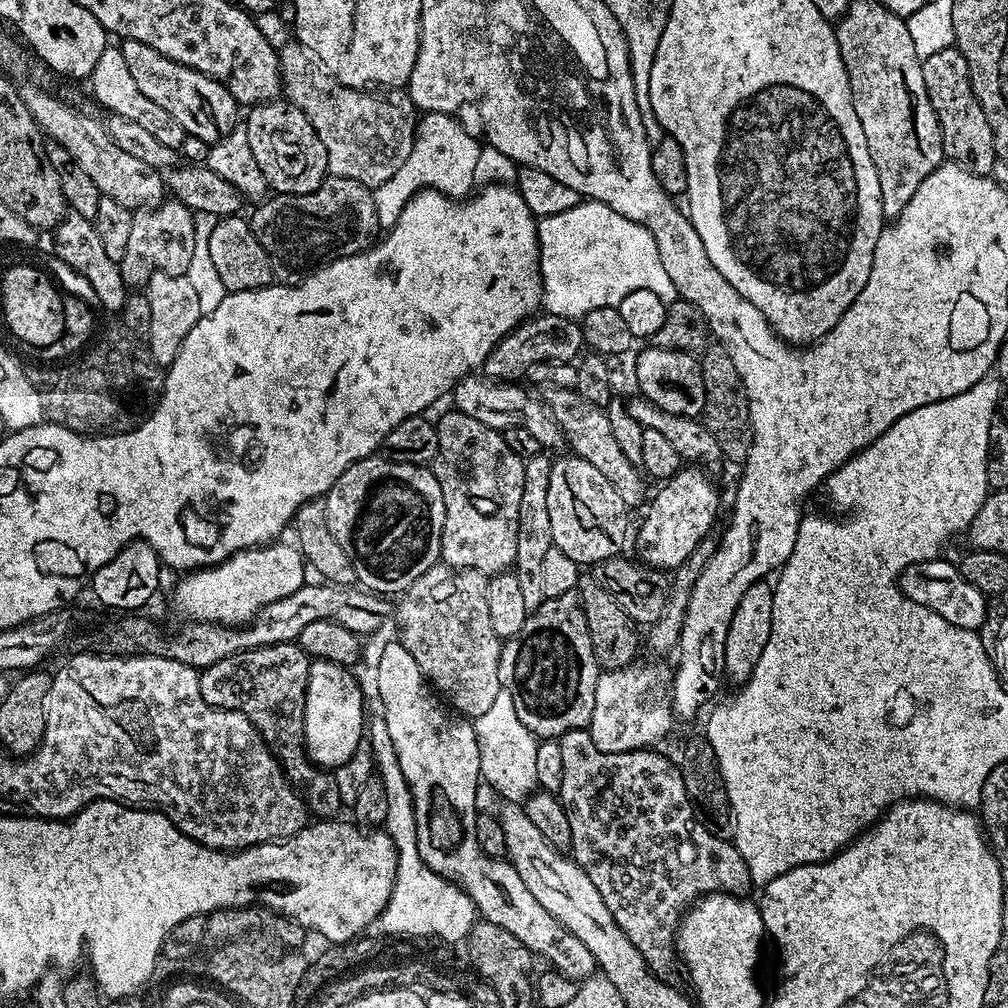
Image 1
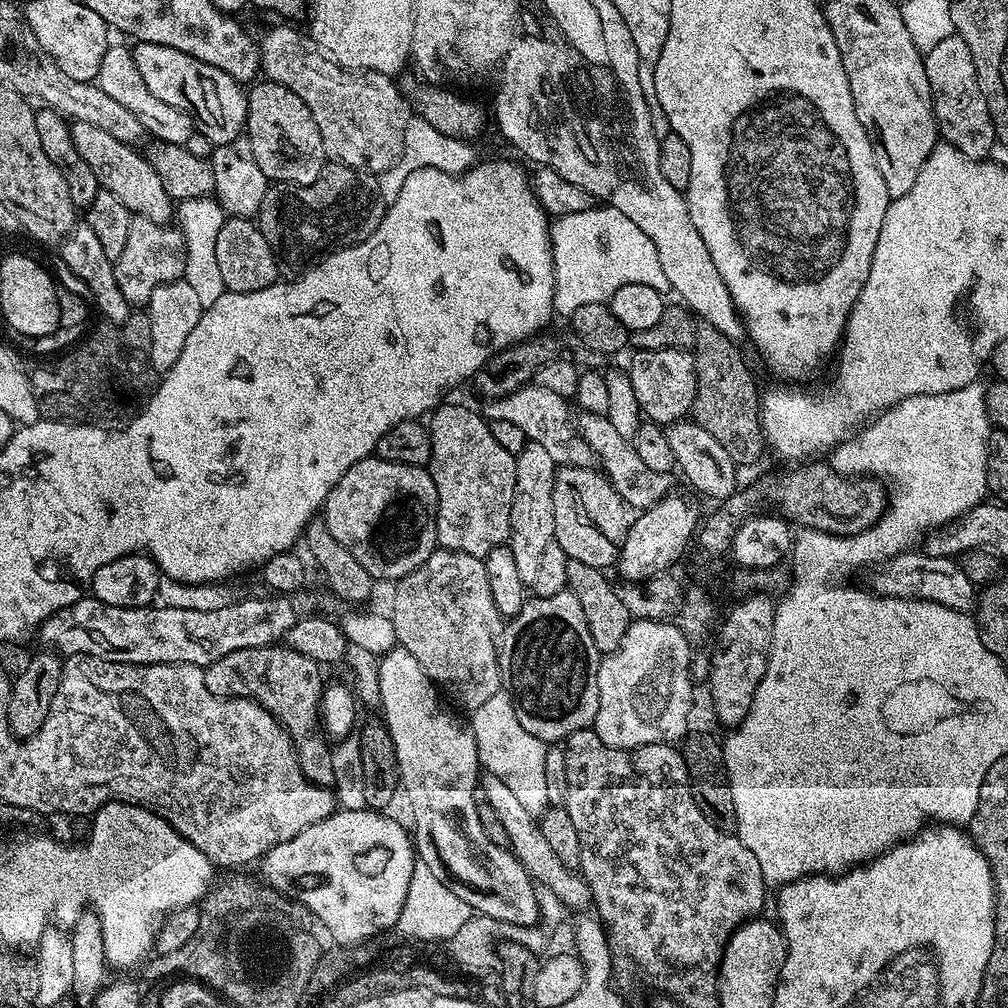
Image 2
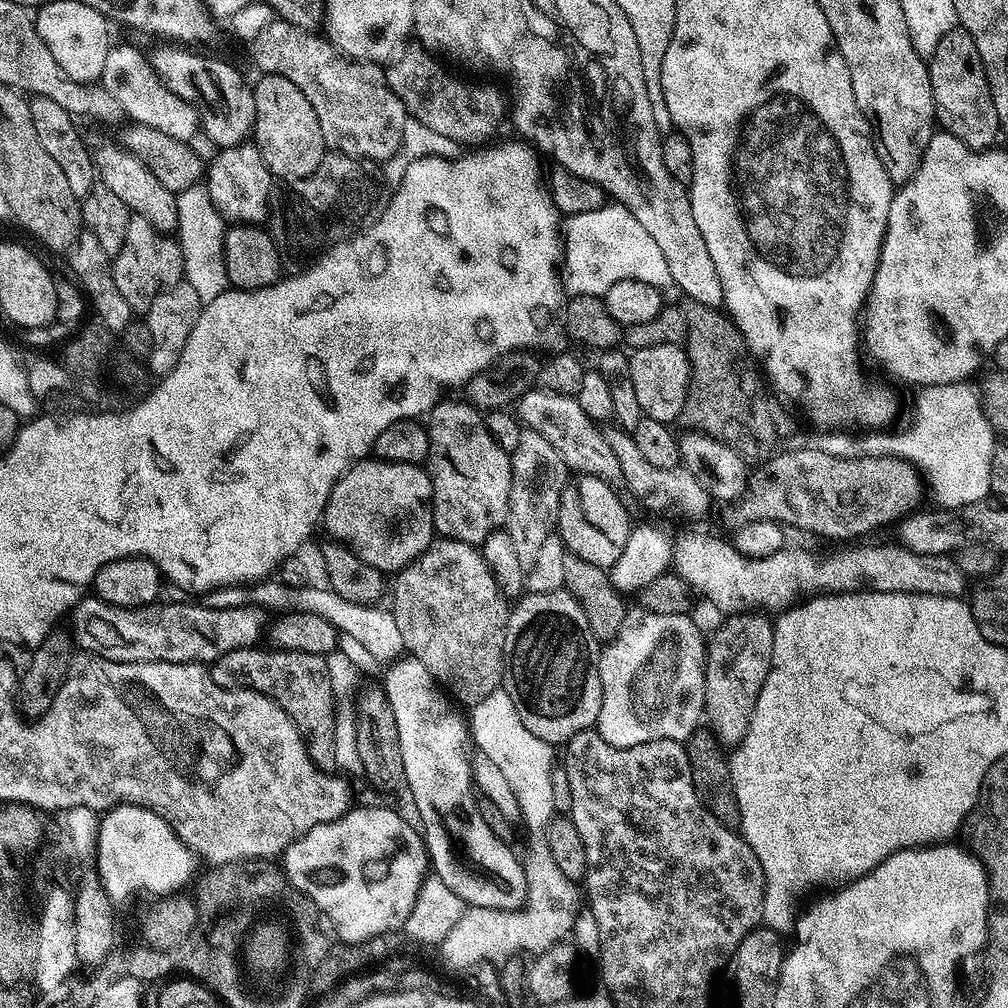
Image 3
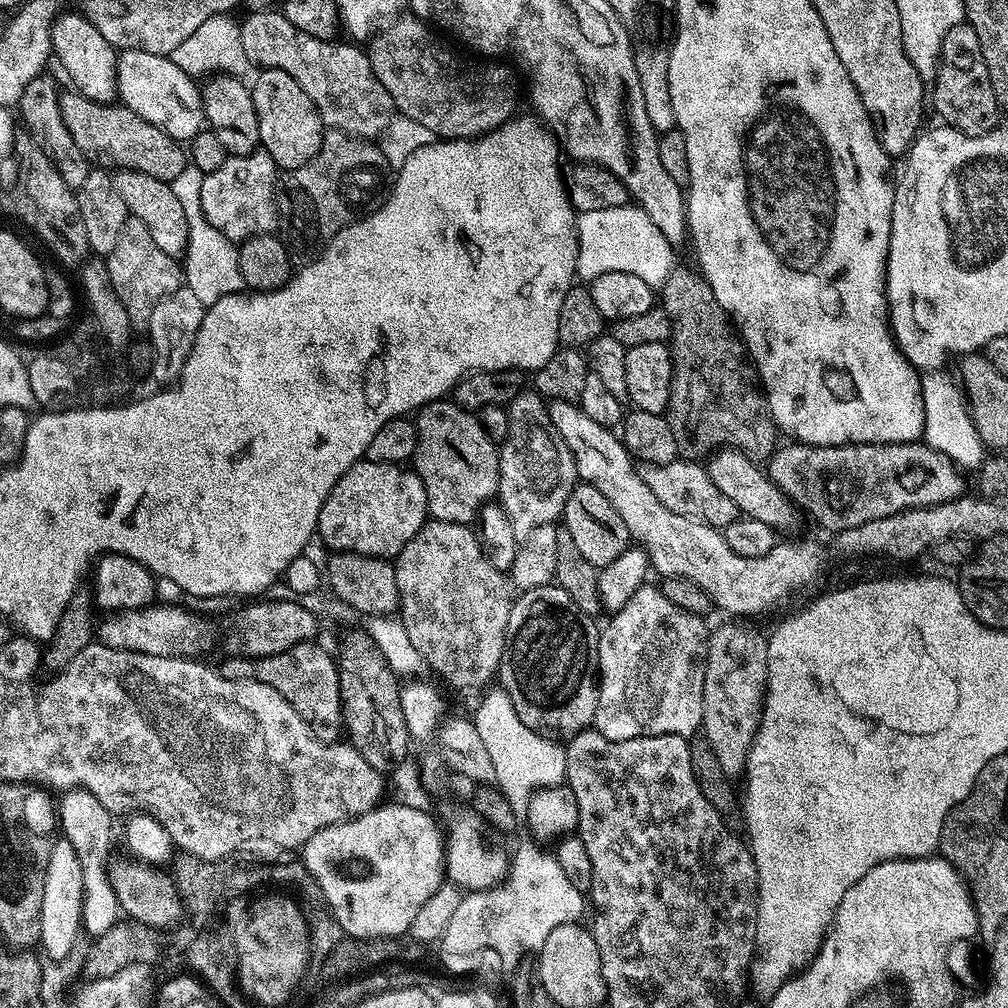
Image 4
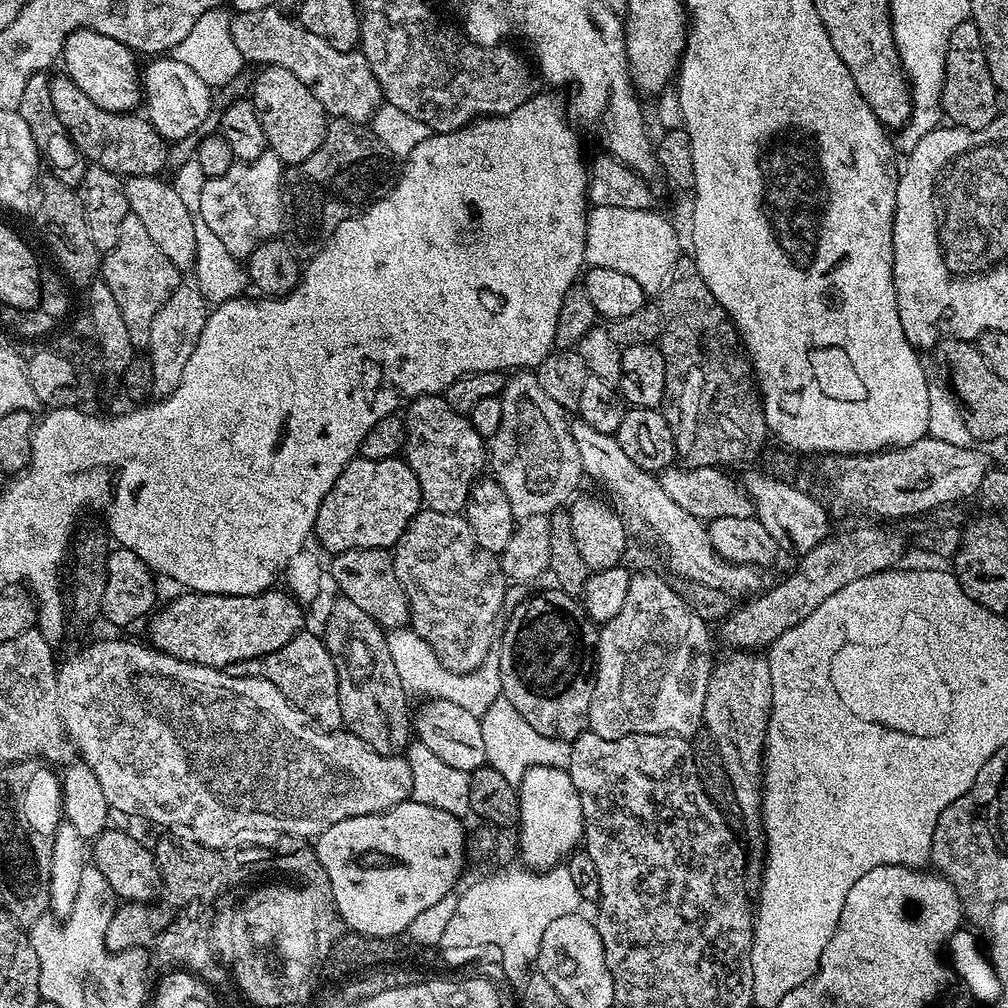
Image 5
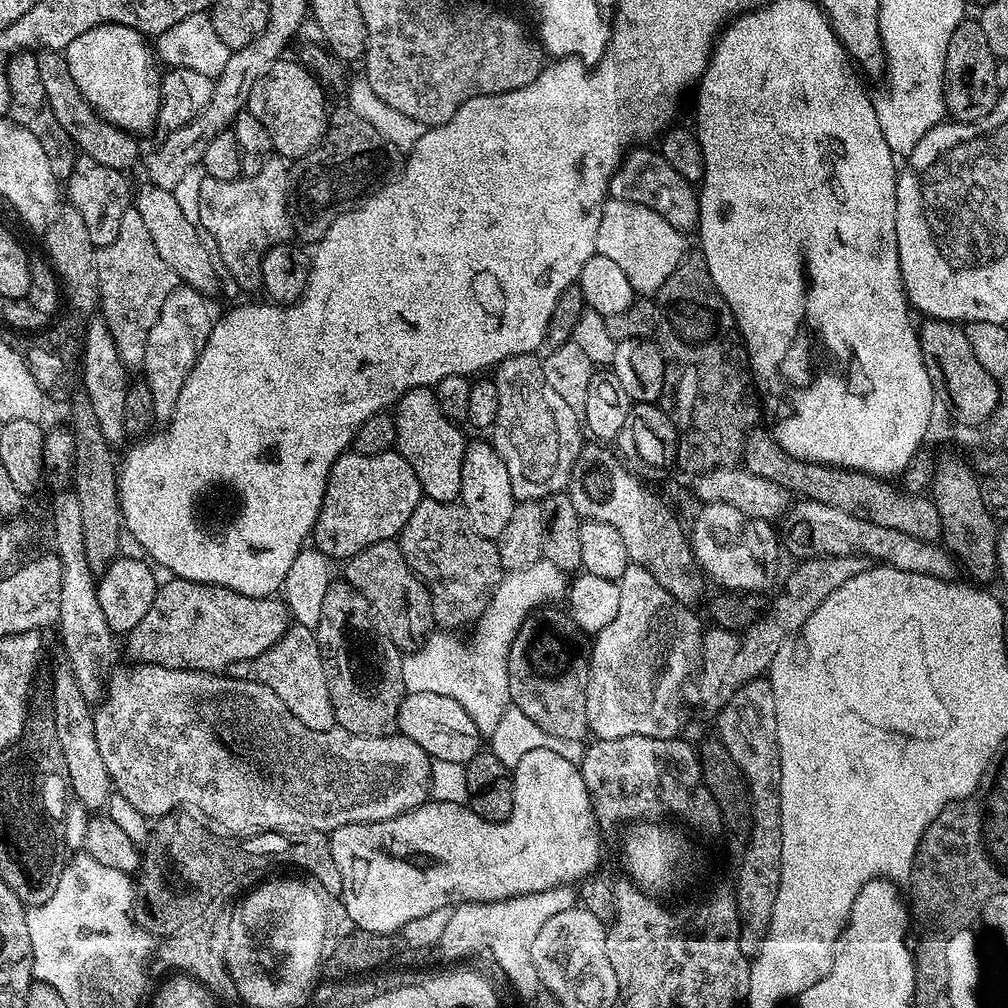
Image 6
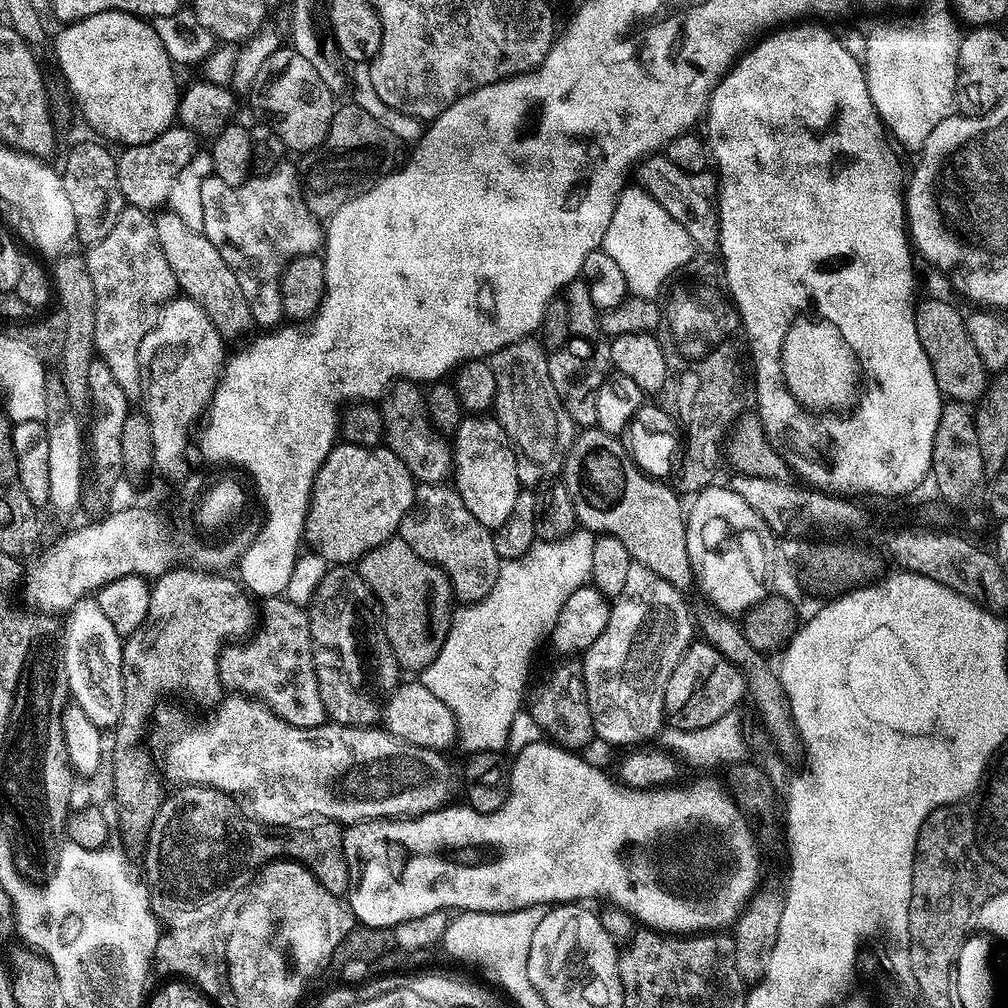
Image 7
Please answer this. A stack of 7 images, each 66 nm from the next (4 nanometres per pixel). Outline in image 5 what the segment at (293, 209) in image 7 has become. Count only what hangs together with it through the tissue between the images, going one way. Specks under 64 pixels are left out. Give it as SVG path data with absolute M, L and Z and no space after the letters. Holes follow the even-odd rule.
M266 150L249 164L233 162L226 174L205 179L202 198L198 202L198 219L206 222L206 230L222 242L225 253L236 259L233 261L247 261L248 255L262 242L281 235L285 202L282 177L285 172L278 154Z

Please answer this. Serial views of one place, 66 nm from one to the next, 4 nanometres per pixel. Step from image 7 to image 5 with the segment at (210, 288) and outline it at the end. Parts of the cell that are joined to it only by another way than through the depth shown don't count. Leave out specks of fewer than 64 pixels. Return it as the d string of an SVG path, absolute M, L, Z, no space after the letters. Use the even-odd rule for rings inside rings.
M160 176L127 177L124 189L129 213L142 218L142 226L146 226L150 238L154 238L154 246L158 246L158 250L162 250L162 254L166 254L166 258L170 258L176 268L191 269L197 263L196 252L198 256L196 220L194 214L186 210L182 198L178 198L178 190L174 190L171 183Z

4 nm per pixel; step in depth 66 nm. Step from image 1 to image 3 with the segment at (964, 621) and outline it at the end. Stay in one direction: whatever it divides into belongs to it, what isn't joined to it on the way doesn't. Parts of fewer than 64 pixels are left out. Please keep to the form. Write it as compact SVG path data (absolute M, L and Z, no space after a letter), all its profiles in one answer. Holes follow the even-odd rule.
M684 532L677 540L671 541L671 567L687 583L690 590L704 596L723 615L736 615L742 612L774 610L780 612L793 607L801 598L815 594L835 594L837 592L892 592L926 593L935 596L959 597L966 583L966 578L957 567L951 555L931 556L911 552L899 543L864 544L861 548L844 546L841 552L832 552L829 556L816 556L804 548L779 548L769 556L744 556L735 543L723 540L720 536L711 536L708 532Z

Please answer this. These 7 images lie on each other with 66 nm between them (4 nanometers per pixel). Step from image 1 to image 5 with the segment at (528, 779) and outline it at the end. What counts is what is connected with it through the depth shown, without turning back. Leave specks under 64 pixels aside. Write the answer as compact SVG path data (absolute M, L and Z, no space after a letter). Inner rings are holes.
M503 698L496 700L484 716L480 717L482 726L482 742L486 745L487 767L498 770L506 782L519 785L520 779L534 766L550 766L551 768L567 769L570 762L571 743L567 740L546 738L546 734L538 734L514 706Z

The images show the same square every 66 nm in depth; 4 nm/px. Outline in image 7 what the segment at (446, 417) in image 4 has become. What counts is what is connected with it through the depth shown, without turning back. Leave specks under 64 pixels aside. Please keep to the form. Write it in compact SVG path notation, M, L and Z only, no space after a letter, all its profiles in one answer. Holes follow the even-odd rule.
M398 380L384 393L379 405L384 419L384 444L410 470L413 480L420 484L442 484L453 475L452 446L432 425L433 413L424 401L426 392L419 383Z

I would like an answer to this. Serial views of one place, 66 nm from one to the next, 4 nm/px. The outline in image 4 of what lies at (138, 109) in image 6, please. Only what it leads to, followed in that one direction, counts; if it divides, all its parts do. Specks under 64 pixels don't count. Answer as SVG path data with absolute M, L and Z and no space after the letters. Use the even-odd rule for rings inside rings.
M82 14L76 16L57 15L52 26L52 50L55 59L60 59L64 72L73 80L75 91L99 104L111 104L116 94L117 49L113 48L102 34Z

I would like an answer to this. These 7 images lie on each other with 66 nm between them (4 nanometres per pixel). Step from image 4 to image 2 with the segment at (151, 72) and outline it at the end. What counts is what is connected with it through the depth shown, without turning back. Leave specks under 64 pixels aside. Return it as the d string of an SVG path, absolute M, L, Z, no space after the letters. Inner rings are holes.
M108 47L95 83L99 84L102 90L106 90L110 98L114 98L121 106L126 106L130 114L140 119L151 135L153 132L156 140L165 140L167 144L187 145L190 134L194 131L193 117L188 112L174 110L174 106L167 105L166 102L162 102L162 98L150 94L150 86L142 82L142 74L138 74L138 66L134 66L134 58L127 47L125 49Z

